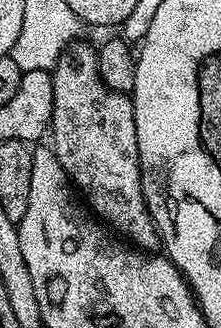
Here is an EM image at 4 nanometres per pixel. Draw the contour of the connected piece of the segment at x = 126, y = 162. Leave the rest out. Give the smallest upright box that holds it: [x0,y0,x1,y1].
[49,41,161,253]

